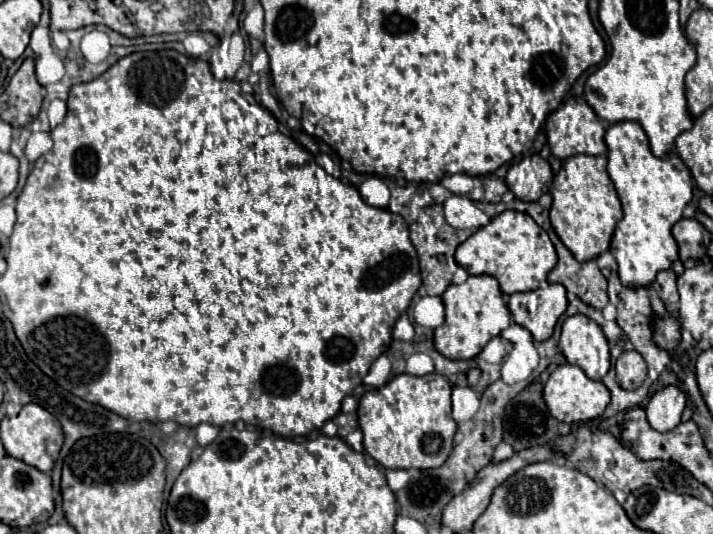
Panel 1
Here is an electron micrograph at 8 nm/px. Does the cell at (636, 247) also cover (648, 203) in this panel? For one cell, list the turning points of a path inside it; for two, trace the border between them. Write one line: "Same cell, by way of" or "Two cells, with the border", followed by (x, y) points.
Same cell, by way of (653, 244)

